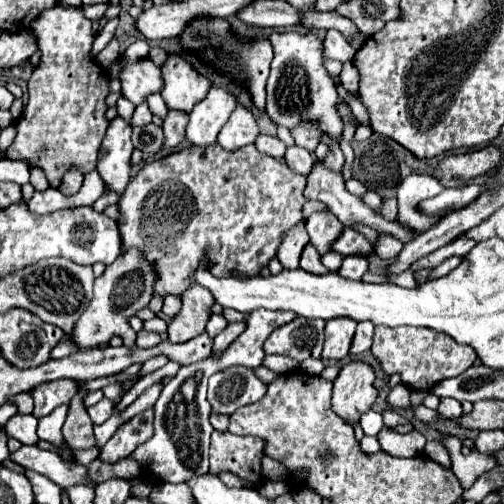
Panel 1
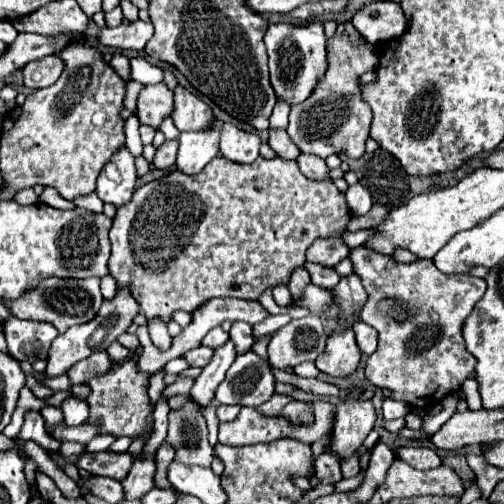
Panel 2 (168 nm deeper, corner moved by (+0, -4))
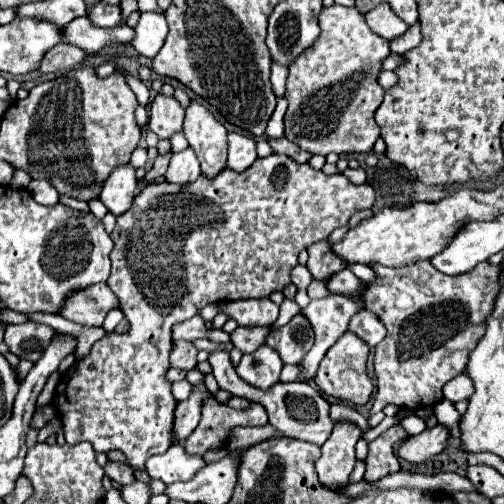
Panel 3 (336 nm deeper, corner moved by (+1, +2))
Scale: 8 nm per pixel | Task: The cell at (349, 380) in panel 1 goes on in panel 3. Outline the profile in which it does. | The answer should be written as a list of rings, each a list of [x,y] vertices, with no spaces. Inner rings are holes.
[[[337,422],[329,440],[321,446],[321,458],[315,464],[319,482],[339,492],[349,482],[349,474],[355,466],[355,444],[361,438],[361,428],[355,422]]]

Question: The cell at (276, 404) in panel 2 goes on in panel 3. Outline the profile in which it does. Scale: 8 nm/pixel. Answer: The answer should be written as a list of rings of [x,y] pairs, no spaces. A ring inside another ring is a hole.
[[[209,398],[203,404],[203,416],[199,426],[185,440],[189,454],[205,454],[209,448],[225,446],[225,440],[235,426],[263,426],[267,424],[267,412],[259,402],[251,402],[247,410],[233,410],[225,404]]]

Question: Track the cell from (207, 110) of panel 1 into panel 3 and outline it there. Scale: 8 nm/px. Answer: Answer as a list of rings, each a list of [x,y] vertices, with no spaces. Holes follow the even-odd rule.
[[[187,146],[183,152],[177,152],[171,156],[171,164],[165,172],[165,180],[177,182],[177,184],[189,184],[189,182],[195,182],[199,174],[201,174],[199,160],[193,148]]]

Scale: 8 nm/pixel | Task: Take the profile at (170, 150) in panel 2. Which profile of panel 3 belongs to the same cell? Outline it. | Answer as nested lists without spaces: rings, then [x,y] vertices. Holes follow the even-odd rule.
[[[167,152],[167,154],[159,154],[157,158],[155,158],[155,162],[153,162],[153,168],[145,174],[145,180],[155,180],[155,178],[159,178],[159,176],[163,176],[165,172],[167,172],[167,166],[169,166],[169,160],[171,160],[171,152]]]

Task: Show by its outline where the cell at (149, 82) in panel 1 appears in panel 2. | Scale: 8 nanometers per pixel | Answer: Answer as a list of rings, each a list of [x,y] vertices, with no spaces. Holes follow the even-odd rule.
[[[164,82],[156,86],[146,86],[138,96],[136,116],[140,124],[148,124],[158,130],[162,120],[168,118],[172,110],[174,110],[174,94],[168,90]]]

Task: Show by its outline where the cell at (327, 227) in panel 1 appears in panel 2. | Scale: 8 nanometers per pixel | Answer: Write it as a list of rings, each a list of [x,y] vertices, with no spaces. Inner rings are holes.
[[[326,238],[326,240],[316,240],[308,250],[306,250],[306,260],[322,264],[326,268],[334,268],[340,260],[348,258],[350,248],[342,242],[342,238]]]

